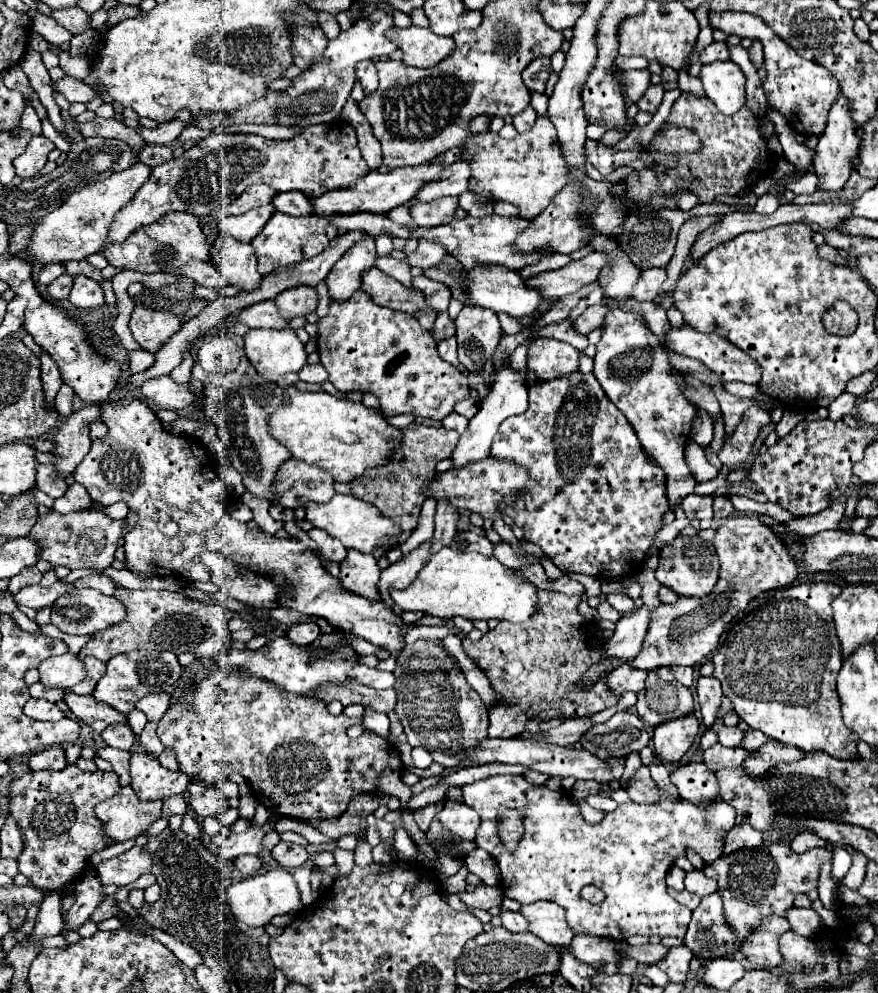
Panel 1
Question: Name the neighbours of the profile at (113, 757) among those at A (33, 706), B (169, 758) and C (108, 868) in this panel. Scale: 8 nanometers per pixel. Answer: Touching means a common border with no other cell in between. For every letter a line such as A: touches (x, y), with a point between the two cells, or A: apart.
A: apart
B: apart
C: apart

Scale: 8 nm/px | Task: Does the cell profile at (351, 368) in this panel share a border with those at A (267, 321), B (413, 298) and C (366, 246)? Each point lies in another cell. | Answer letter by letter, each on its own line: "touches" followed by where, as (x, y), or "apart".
A: apart
B: touches (383, 305)
C: touches (346, 299)

